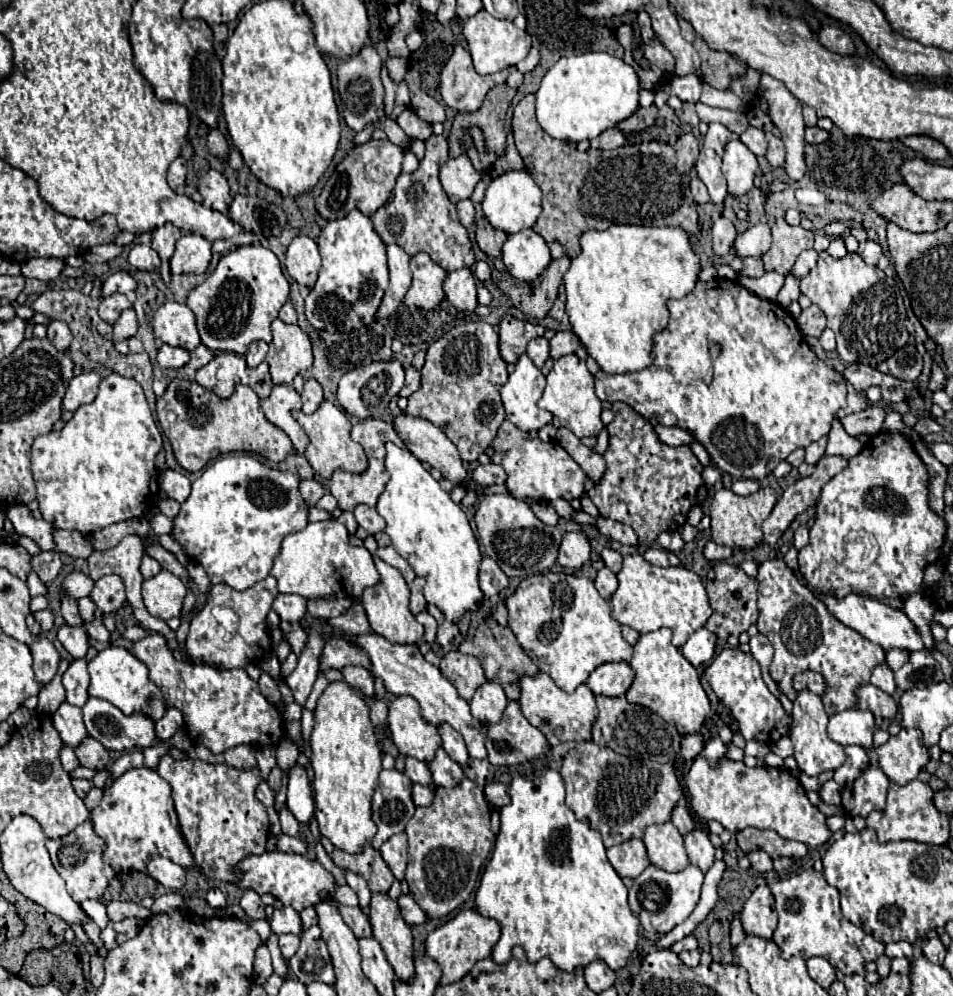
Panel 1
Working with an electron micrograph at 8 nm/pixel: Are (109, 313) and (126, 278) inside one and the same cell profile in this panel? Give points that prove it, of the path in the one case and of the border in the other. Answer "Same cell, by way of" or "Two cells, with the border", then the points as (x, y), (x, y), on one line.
Two cells, with the border (102, 296), (107, 297), (108, 295), (113, 295), (114, 293), (123, 293), (124, 295), (130, 296)

